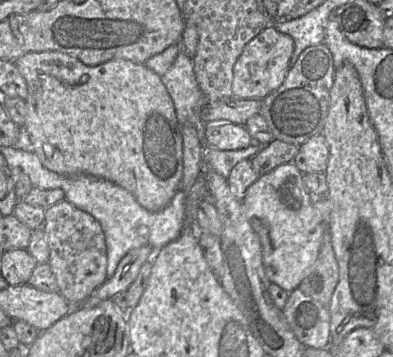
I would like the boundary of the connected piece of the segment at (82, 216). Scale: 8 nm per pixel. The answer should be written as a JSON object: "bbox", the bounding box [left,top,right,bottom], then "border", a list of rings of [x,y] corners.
{"bbox":[42,200,107,307],"border":[[[63,200],[45,209],[42,226],[50,251],[48,264],[56,277],[58,293],[78,307],[106,280],[107,253],[104,233],[97,220]]]}

